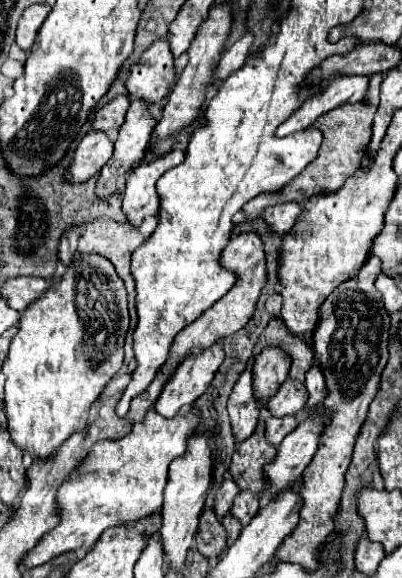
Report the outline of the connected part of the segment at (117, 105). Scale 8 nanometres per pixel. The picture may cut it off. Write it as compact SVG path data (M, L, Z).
M118 96L112 102L108 102L106 106L102 106L96 116L94 116L94 128L102 130L102 132L110 132L110 130L118 130L124 120L126 120L126 112L130 108L130 100L128 96Z

